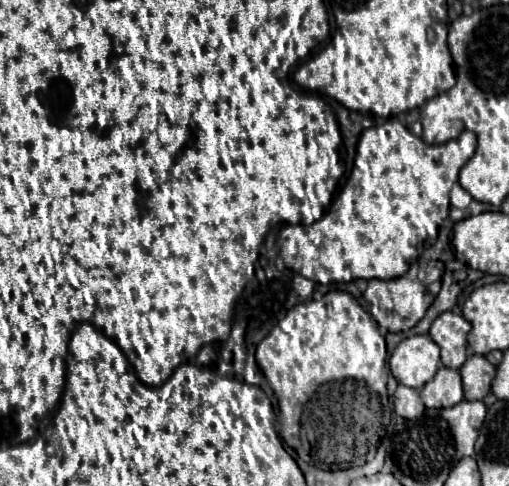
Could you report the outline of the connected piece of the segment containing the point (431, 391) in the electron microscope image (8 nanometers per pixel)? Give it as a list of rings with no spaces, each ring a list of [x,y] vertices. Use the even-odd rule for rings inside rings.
[[[440,367],[434,379],[422,387],[420,397],[428,409],[454,407],[454,403],[460,403],[464,399],[460,373],[456,369]]]

